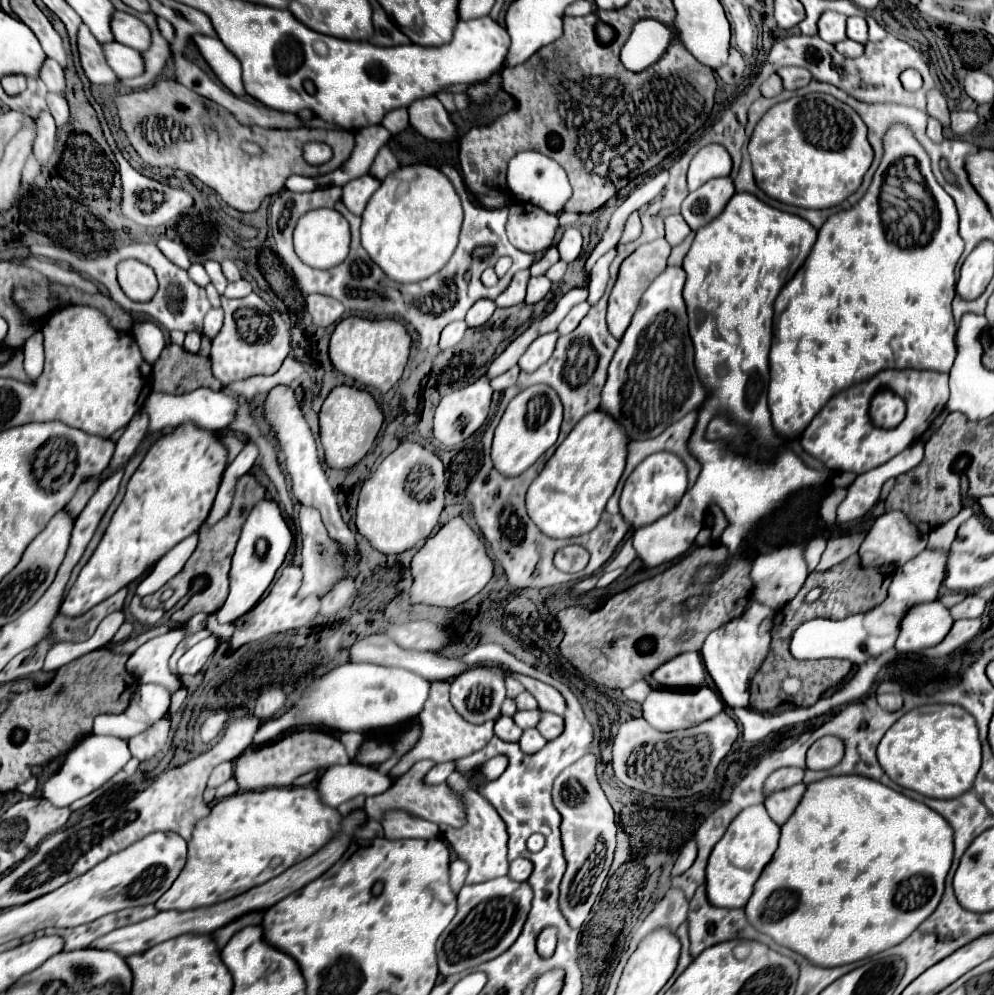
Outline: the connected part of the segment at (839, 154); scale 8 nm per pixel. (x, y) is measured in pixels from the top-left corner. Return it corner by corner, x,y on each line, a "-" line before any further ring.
809,93
773,105
757,123
749,155
761,189
787,205
825,209
855,193
873,163
863,119
847,103
827,93

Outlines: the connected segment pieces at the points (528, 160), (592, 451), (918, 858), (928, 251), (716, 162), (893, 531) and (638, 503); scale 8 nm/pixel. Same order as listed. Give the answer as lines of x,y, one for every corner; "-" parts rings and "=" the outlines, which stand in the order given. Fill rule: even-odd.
523,151
511,157
509,173
507,173
507,189
515,199
539,205
547,213
555,213
555,215
563,211
565,203
571,199
573,193
565,169
555,159
549,159
537,151
=
595,409
587,413
567,435
567,439
557,447
553,457
545,463
543,471
539,477
531,483
529,493
527,493
527,509
529,517
533,517
535,525
547,535
547,537
577,537
583,533
589,533
591,529
597,527
601,513
605,511
605,505
609,497
613,495
623,469
627,461
627,445
629,445
629,433
623,429
621,423
617,423
609,413
=
841,775
841,777
825,777
821,781
809,783
807,791
797,805
795,813
789,817
789,821
781,827
781,839
779,839
779,849
769,861
769,865
763,869
761,877
757,879
753,897
745,905
747,921
761,933
767,933
773,937
779,945
789,947
791,951
809,957
815,965
825,965
825,967
837,967
837,965
847,965
861,961
865,957
871,957
879,951
885,951
889,947
899,945
903,939
907,939
939,905
943,889
945,889
945,877
949,873
953,861
953,829
947,825
947,821
927,807
925,803
919,803
899,791
893,791
891,787
861,777
861,775
=
893,125
893,129
889,129
889,133
885,133
885,155
883,155
883,161
881,161
881,165
879,165
879,169
877,169
877,173
875,173
875,177
873,177
873,183
871,183
871,187
867,189
865,197
863,197
855,207
851,207
851,209
847,209
847,211
833,213
833,215
823,223
823,227
819,229
819,237
817,237
817,241
815,241
815,245
813,245
813,249
811,249
811,253
809,253
809,257
807,257
805,265
803,265
803,267
795,273
795,277
793,277
793,279
791,279
791,281
781,289
779,297
775,300
774,320
777,322
777,327
775,327
773,347
771,347
771,353
769,353
769,365
771,365
771,381
769,381
769,411
771,411
771,423
773,423
773,429
775,429
779,435
785,435
785,437
789,437
789,439
799,437
799,435
805,431
805,427
809,425
809,421
811,421
811,419
821,411
821,407
829,401
829,397
837,395
841,389
847,389
847,387
851,387
851,385
855,385
855,383
861,383
861,381
865,381
865,379
869,379
869,377
877,375
881,369
931,369
931,371
939,371
939,373
949,373
949,369
951,369
951,365
953,365
953,361
955,361
955,355
957,355
957,351
955,351
955,331
957,331
957,327
955,327
955,319
953,319
953,315
951,315
951,301
953,301
953,297
955,297
955,283
957,283
957,281
955,281
955,265
957,265
957,261
959,261
959,257
961,257
961,253
963,253
963,247
965,247
965,243
963,243
963,239
959,237
959,227
957,227
957,209
955,209
955,203
953,203
953,199
943,191
943,187
937,183
935,175
931,173
929,155
925,153
925,149
921,149
921,145
917,143
917,139
913,137
913,133
909,133
909,129
905,129
905,125
=
707,145
703,147
691,161
689,173
687,173
687,183
689,191
701,187
705,181
711,177
725,177
731,173
731,155
723,145
=
891,511
881,515
867,533
859,557
861,565
877,567
889,563
907,563
927,547
927,535
923,535
905,513
=
661,451
653,453
653,457
647,457
625,481
623,493
621,493
621,513
625,513
625,519
639,529
641,525
649,525
651,521
657,521
665,513
673,511
675,505
681,501
681,497
687,491
687,467
683,459
675,453

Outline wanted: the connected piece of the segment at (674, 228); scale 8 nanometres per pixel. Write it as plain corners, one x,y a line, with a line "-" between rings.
669,215
665,219
665,239
669,241
671,247
679,245
689,233
691,233
691,229
681,215

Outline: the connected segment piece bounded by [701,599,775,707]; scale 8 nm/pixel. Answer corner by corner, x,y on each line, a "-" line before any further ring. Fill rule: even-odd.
751,599
747,611
741,617
737,617
737,619
725,623
723,627
715,629
705,639
705,643
701,647
701,657
703,657
705,669
709,671
709,675
715,681
719,695
725,701
725,705
749,707
749,693
747,693
749,683
767,657
769,643
771,643
773,617
775,617
775,611
771,611
769,607

